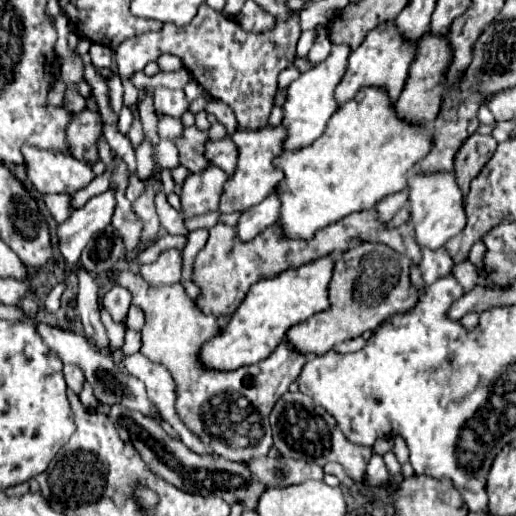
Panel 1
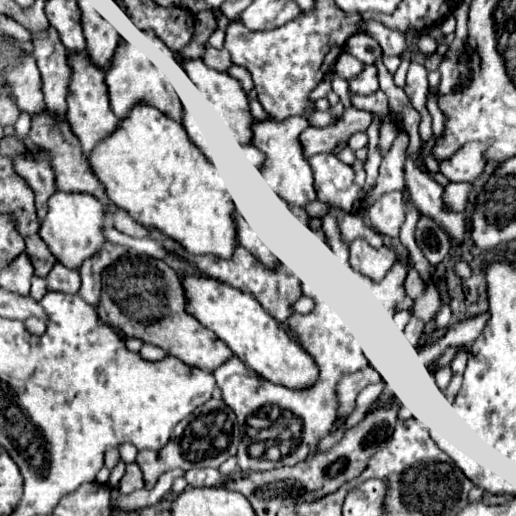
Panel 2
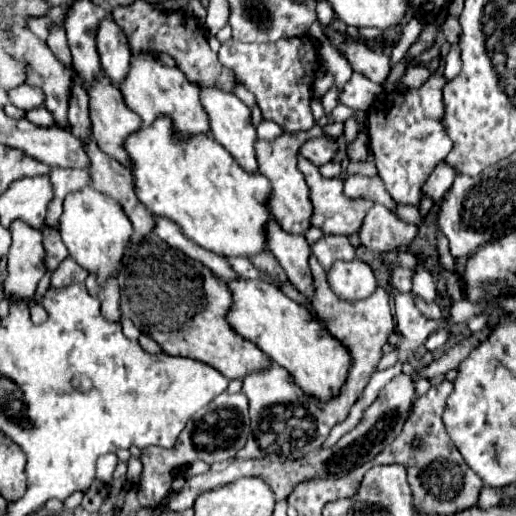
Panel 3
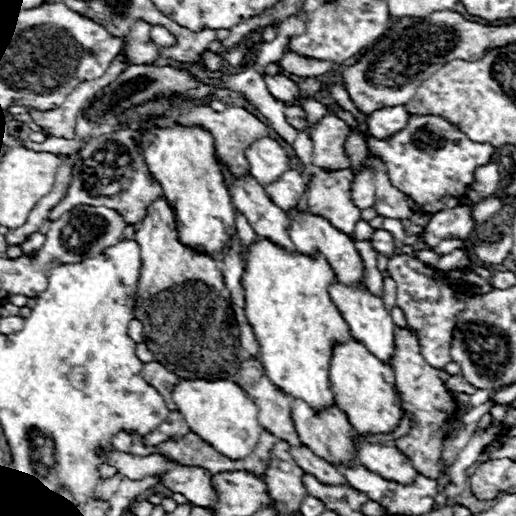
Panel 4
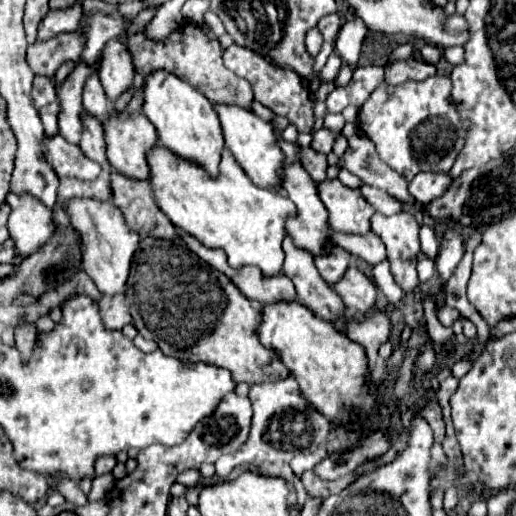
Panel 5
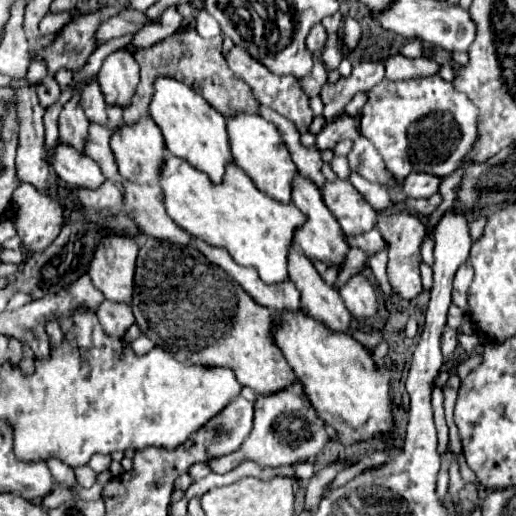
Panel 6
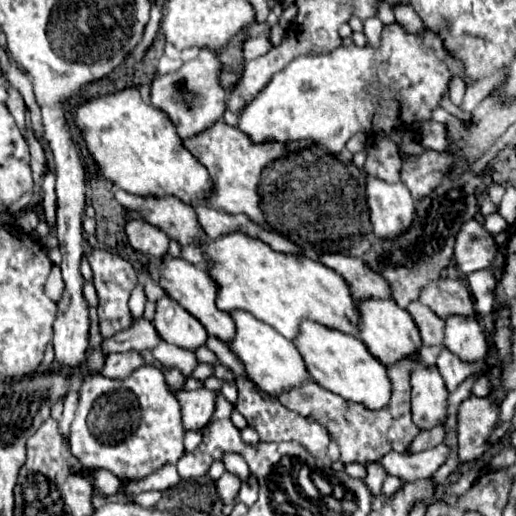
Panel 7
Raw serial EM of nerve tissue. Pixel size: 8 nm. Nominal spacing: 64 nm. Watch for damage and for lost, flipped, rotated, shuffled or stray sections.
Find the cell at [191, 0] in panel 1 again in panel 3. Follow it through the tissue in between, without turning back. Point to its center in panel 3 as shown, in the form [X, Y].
[358, 5]

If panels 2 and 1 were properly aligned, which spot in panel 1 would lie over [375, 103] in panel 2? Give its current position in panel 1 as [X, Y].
[153, 115]

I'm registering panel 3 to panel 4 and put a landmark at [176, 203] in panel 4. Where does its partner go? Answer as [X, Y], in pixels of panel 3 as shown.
[280, 353]

